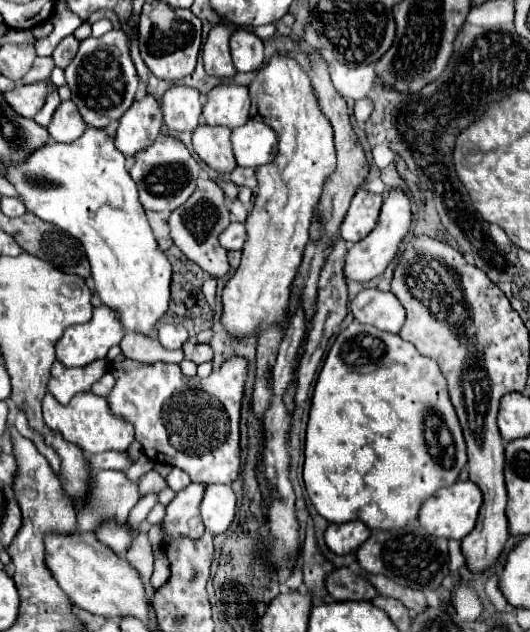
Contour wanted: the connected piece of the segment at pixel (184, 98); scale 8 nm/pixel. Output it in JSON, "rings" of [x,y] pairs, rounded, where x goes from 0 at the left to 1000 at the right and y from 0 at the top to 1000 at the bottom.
{"rings":[[[355,134],[321,138],[306,160],[302,172],[309,195],[328,207],[362,207],[374,201],[381,179],[381,150],[374,141]]]}

